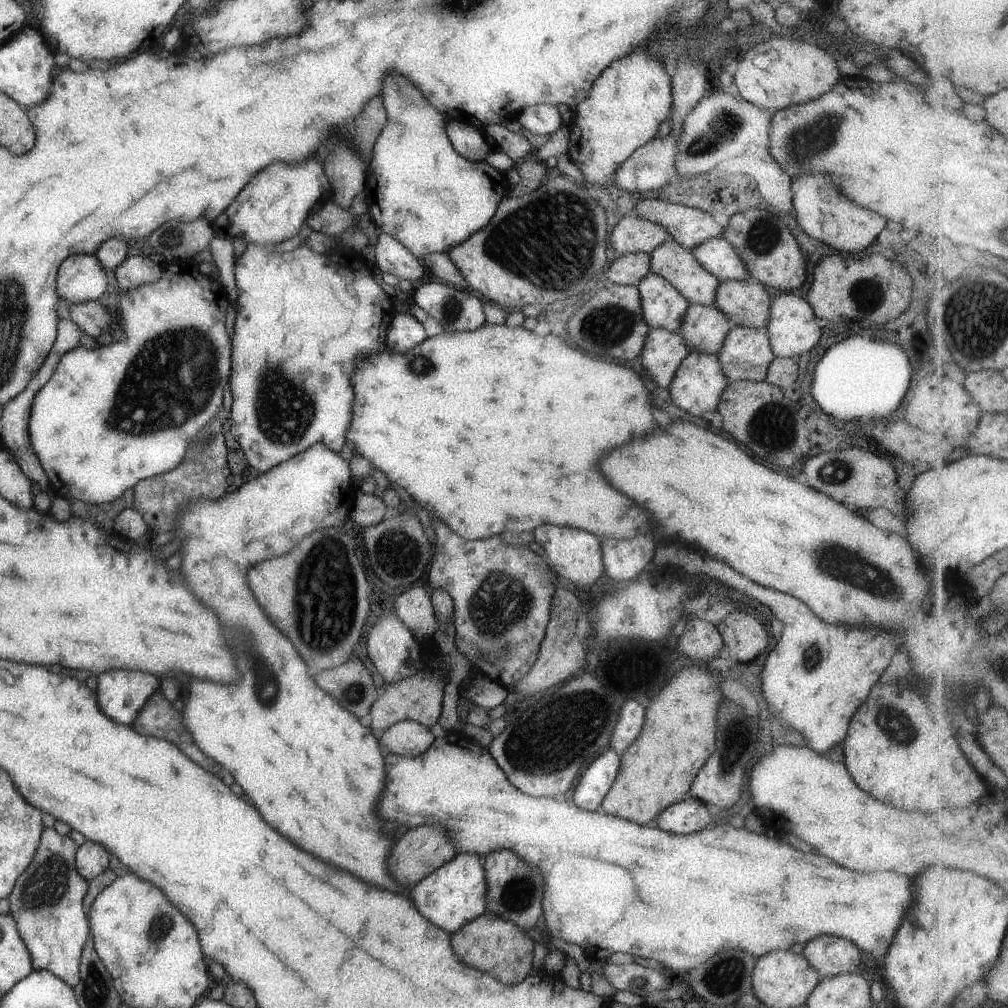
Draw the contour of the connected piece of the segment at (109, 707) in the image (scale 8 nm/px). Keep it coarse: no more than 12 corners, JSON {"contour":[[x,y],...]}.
{"contour":[[129,670],[97,678],[101,712],[131,724],[159,680]]}

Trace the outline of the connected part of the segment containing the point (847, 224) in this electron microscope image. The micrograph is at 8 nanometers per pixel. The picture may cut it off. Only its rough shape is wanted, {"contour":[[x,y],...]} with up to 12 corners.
{"contour":[[827,176],[790,180],[805,234],[851,256],[885,228]]}

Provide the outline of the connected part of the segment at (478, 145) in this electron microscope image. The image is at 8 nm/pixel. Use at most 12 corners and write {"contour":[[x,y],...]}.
{"contour":[[445,119],[445,132],[458,156],[484,161],[481,128]]}

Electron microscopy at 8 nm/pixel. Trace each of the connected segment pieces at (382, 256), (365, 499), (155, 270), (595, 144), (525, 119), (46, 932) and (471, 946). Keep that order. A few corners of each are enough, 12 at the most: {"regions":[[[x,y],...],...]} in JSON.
{"regions":[[[378,232],[373,269],[411,282],[422,260],[393,236]],[[356,488],[348,520],[367,528],[385,518],[381,498]],[[141,256],[114,270],[122,292],[159,280],[163,268]],[[641,46],[573,110],[567,153],[611,186],[671,114],[671,77]],[[529,106],[514,118],[533,135],[562,126],[559,108]],[[44,827],[6,896],[32,970],[72,989],[90,935],[77,848]],[[483,911],[451,934],[457,958],[501,984],[531,972],[531,939]]]}

